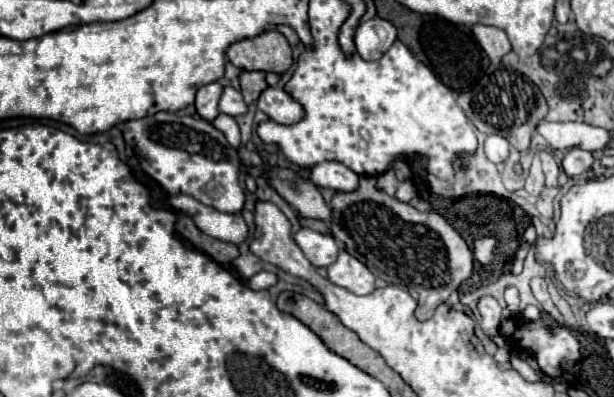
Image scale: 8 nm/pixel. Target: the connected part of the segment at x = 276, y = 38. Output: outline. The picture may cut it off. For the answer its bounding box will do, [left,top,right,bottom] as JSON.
[227,30,291,74]

